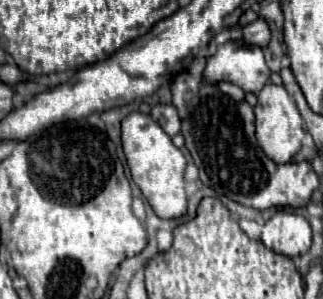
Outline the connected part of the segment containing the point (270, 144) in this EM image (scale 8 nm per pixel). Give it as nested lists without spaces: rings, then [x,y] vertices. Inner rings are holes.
[[[265,84],[263,90],[257,94],[257,106],[255,106],[255,136],[263,152],[273,158],[277,164],[291,162],[293,156],[301,150],[301,138],[303,138],[303,120],[297,112],[297,106],[293,98],[287,94],[283,86]]]

